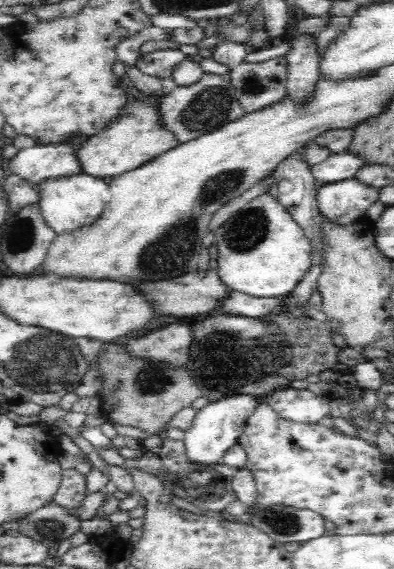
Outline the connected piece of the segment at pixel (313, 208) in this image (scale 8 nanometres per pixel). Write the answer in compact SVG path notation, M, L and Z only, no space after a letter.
M307 144L300 148L294 149L275 169L271 172L272 182L270 183L270 194L275 197L279 203L281 203L287 212L294 218L294 221L304 230L306 237L312 242L312 269L303 277L303 280L299 281L299 285L295 287L295 290L289 295L291 301L289 301L289 310L292 310L293 306L302 304L305 300L309 300L313 291L317 289L316 283L319 279L319 273L321 273L321 260L320 257L320 235L316 232L316 229L321 225L323 217L318 209L318 203L316 201L316 195L318 191L317 184L315 183L315 176L311 172L311 166L307 165L307 162L303 159L303 153L307 149Z

